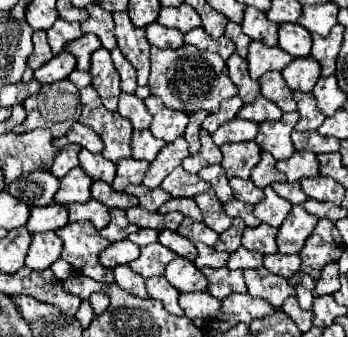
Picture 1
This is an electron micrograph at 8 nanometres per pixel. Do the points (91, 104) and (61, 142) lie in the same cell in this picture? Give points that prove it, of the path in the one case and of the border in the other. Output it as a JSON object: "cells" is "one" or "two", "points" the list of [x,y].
{"cells":"two","points":[[78,122],[93,129],[100,136],[104,144],[101,153]]}

